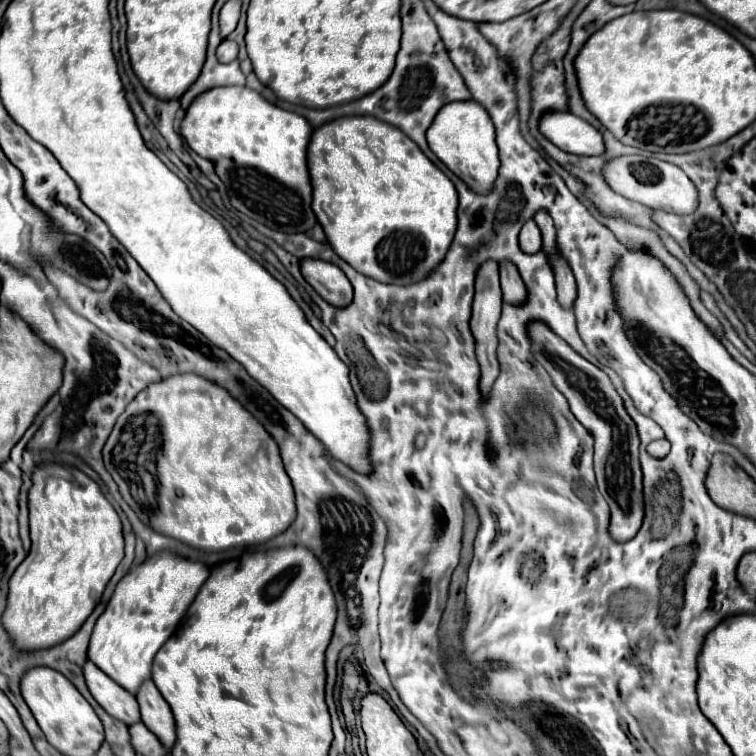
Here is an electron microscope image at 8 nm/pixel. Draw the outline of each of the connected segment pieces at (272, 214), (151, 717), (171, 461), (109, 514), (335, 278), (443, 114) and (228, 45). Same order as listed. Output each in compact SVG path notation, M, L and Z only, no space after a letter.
M238 85L212 87L200 93L190 103L180 123L180 135L184 137L188 147L200 157L214 163L216 175L226 185L232 207L246 217L284 233L306 233L318 223L310 207L312 187L306 167L306 147L310 141L310 133L312 127L304 117L268 103L258 91Z
M146 679L146 683L142 683L142 687L136 693L136 701L140 705L142 723L146 723L146 727L150 727L150 731L154 731L158 739L162 739L162 743L172 747L176 741L174 717L152 679Z
M194 373L172 375L150 383L132 399L124 413L142 419L138 423L146 427L156 427L156 433L162 431L162 451L154 473L154 499L150 499L150 503L138 503L134 499L132 505L138 517L144 523L150 523L154 531L180 539L196 549L224 551L238 545L264 543L286 531L296 519L294 487L286 475L276 441L262 423L258 423L258 419L220 385Z
M40 463L32 473L32 489L28 495L30 507L30 537L32 549L24 563L14 571L10 579L10 595L6 615L2 623L6 623L6 631L18 647L26 651L54 647L78 631L78 627L92 613L96 603L102 597L102 591L110 577L114 575L118 563L124 557L124 537L122 537L122 521L112 503L104 497L98 483L92 481L86 473L76 467L62 463Z
M300 259L300 273L312 285L312 289L334 307L346 307L350 303L352 287L340 267L334 267L330 261L318 259Z
M474 101L448 103L434 119L430 131L426 133L432 153L462 181L468 189L474 189L478 195L488 195L494 189L494 181L500 169L498 147L494 141L494 125L486 115L486 109Z
M224 39L220 45L218 45L218 61L220 63L232 63L236 57L238 57L238 45L236 41L230 41L230 39Z

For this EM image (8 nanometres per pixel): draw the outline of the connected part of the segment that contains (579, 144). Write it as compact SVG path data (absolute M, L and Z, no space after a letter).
M546 111L538 121L540 133L566 153L602 155L602 135L568 111Z

